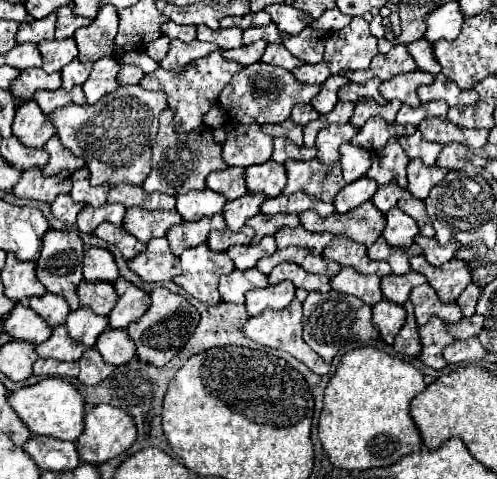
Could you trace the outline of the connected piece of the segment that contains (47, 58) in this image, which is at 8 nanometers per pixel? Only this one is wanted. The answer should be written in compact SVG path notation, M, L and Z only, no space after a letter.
M73 38L67 40L43 40L39 42L39 52L43 56L45 72L59 72L65 64L69 64L77 56L77 46Z

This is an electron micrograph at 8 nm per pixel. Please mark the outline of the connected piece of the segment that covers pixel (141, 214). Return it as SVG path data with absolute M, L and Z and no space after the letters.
M127 208L127 214L125 214L125 220L123 220L123 228L137 236L141 242L149 242L151 238L159 238L159 236L165 236L165 232L173 226L173 224L179 224L183 218L179 216L177 210L145 210L145 208Z

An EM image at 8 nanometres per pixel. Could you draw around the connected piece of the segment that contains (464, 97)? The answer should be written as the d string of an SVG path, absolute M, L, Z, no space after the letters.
M443 74L435 76L435 82L429 86L421 86L417 90L421 102L431 102L431 100L445 100L449 106L473 106L477 104L477 92L475 90L461 90L453 80L449 80Z

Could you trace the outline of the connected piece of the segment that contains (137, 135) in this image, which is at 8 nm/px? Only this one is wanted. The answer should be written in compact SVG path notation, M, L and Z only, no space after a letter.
M121 86L93 106L69 104L51 112L47 118L57 128L61 144L85 160L93 186L117 186L121 182L141 186L151 172L151 146L157 136L159 114L165 108L167 100L163 92L147 92L141 86Z

